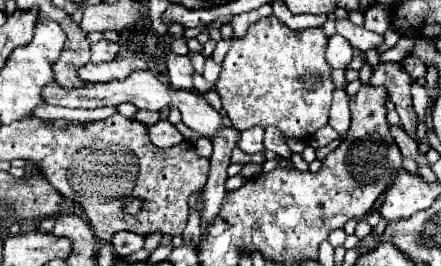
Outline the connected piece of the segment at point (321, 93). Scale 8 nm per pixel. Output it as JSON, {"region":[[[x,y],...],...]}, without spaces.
{"region":[[[268,16],[252,24],[244,38],[236,38],[224,58],[220,78],[216,80],[216,92],[222,98],[228,118],[242,132],[254,126],[276,126],[286,138],[296,138],[308,142],[314,132],[328,124],[328,112],[332,102],[332,78],[330,66],[324,58],[326,52],[326,34],[322,28],[308,28],[302,32],[290,30],[276,16]]]}

